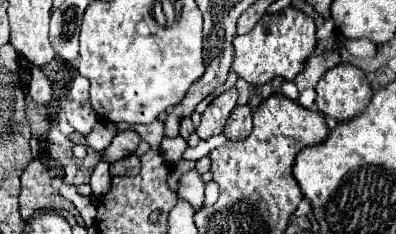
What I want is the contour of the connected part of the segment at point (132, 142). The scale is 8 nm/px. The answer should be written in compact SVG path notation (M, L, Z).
M135 131L117 133L117 137L111 141L111 145L101 151L101 159L107 163L115 163L127 155L133 155L139 143L141 143L141 139Z

